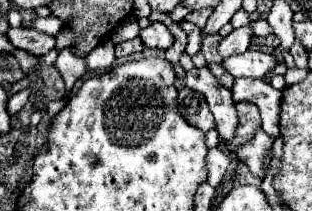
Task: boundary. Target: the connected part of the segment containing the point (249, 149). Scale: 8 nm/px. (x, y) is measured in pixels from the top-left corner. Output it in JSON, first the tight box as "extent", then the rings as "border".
{"extent":[237,130,273,178],"border":[[[259,130],[253,136],[253,142],[243,144],[237,150],[237,158],[251,170],[253,176],[263,178],[265,176],[265,160],[271,158],[271,146],[273,146],[273,138],[267,132]]]}

